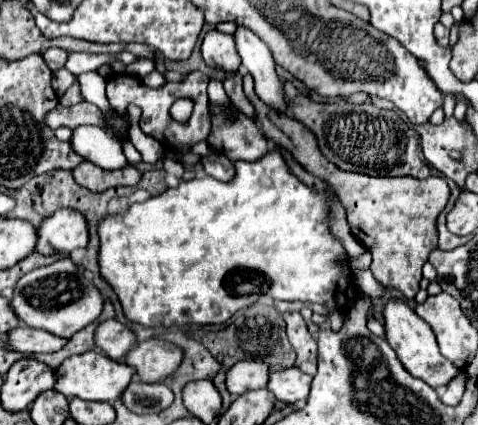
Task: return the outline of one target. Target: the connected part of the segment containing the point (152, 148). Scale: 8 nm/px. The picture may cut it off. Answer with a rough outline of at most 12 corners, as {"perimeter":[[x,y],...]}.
{"perimeter":[[128,106],[129,140],[154,164],[164,147],[139,127],[141,110]]}

